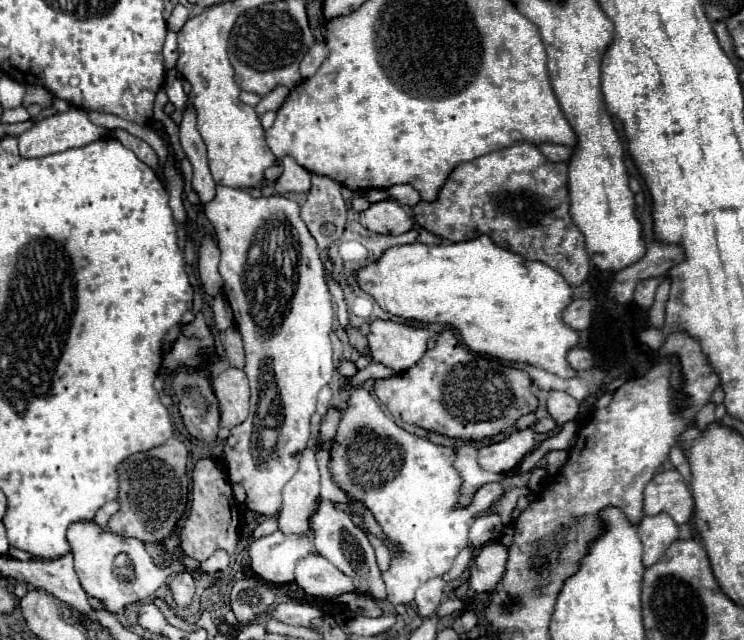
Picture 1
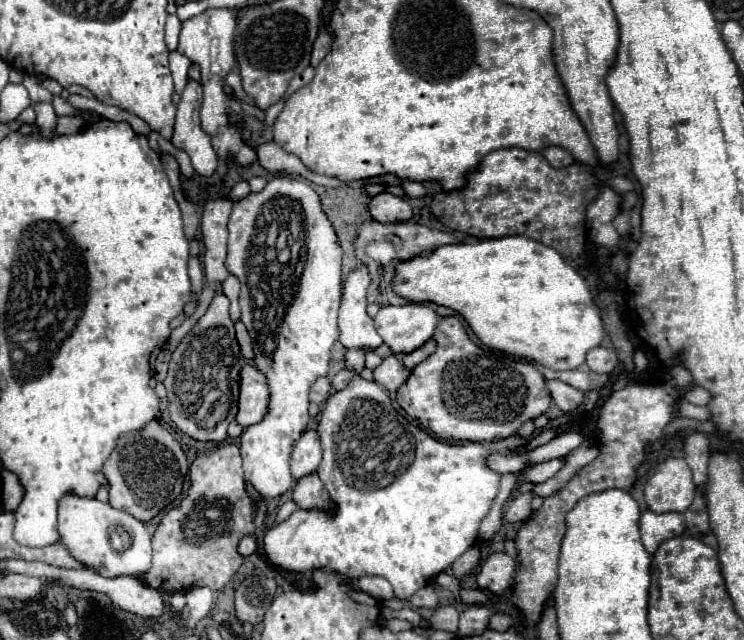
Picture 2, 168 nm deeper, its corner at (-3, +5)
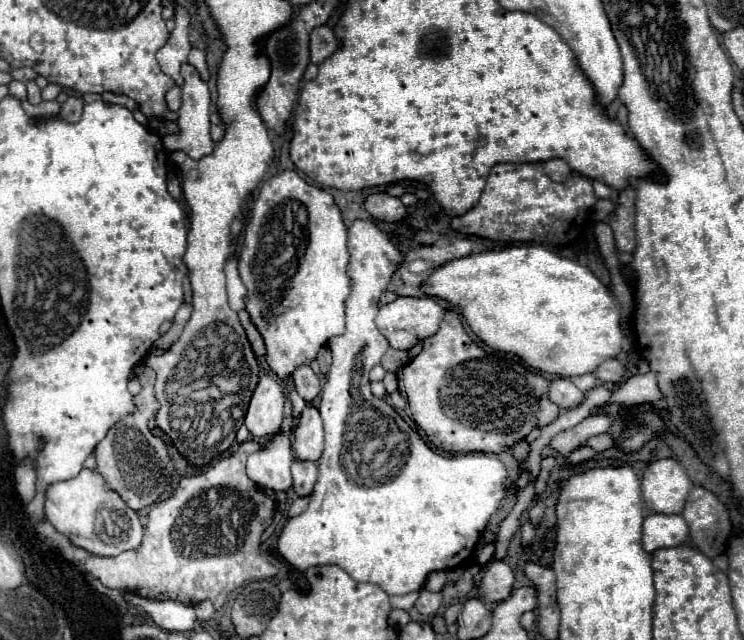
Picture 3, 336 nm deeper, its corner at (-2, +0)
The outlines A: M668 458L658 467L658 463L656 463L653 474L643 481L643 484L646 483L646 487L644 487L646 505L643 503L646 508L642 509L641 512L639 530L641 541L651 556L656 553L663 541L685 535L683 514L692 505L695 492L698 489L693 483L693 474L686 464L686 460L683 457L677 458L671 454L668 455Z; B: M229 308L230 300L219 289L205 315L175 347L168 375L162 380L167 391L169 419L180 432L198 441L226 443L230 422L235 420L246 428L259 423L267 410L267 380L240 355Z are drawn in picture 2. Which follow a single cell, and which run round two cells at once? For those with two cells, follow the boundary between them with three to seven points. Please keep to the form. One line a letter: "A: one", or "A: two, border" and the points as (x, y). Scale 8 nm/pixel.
A: two, border (645, 508), (655, 512), (675, 511), (682, 514)
B: two, border (245, 362), (239, 368), (235, 419)

